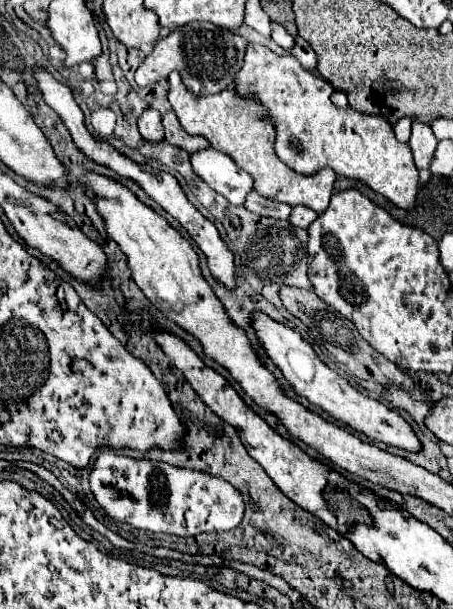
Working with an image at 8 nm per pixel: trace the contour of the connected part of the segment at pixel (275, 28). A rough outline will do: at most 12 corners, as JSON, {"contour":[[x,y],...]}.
{"contour":[[272,23],[272,39],[286,51],[294,45],[280,23]]}

